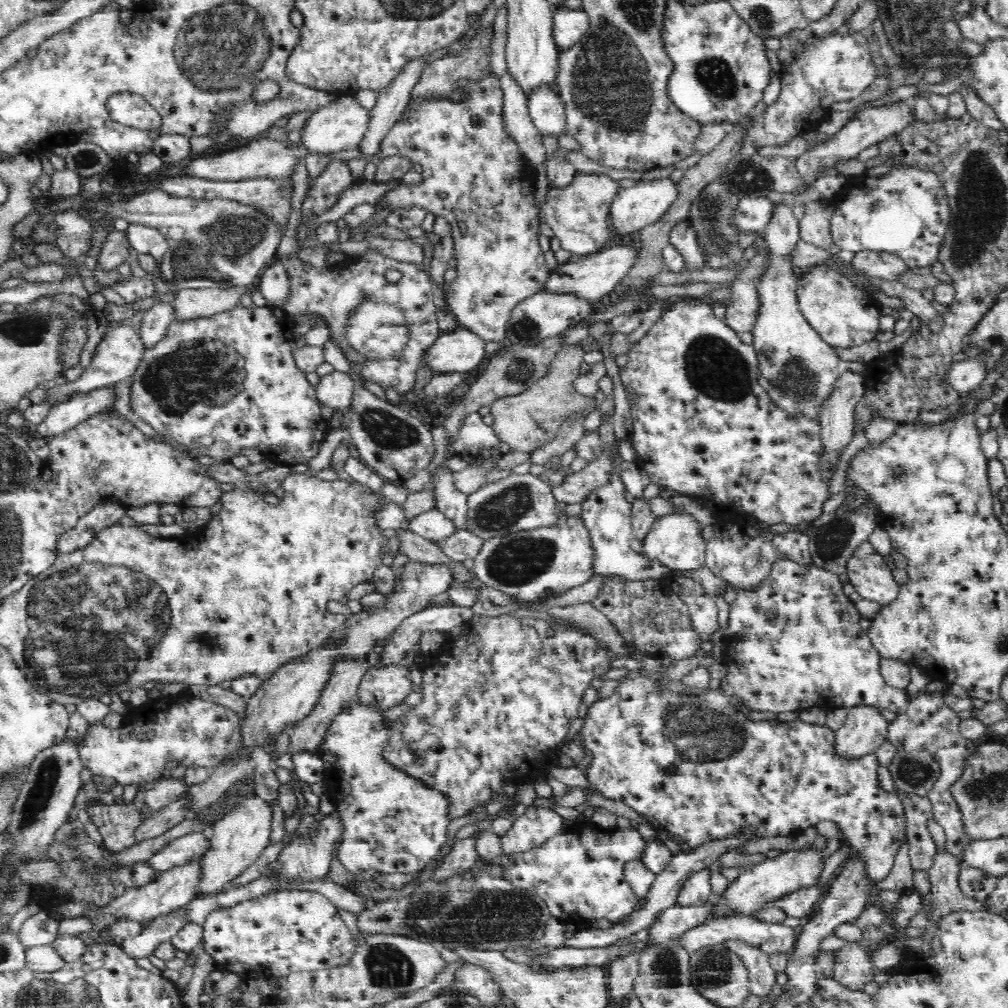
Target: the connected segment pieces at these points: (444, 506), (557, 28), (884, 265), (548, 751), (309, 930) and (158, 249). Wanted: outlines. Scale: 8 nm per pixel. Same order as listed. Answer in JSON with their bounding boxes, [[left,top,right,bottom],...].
[[434,472,468,528],[553,7,589,50],[851,250,908,280],[380,615,612,821],[203,890,357,982],[127,222,169,262]]

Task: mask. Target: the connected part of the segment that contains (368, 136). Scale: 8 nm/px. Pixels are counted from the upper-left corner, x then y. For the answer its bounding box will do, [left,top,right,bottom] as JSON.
[358,56,429,160]

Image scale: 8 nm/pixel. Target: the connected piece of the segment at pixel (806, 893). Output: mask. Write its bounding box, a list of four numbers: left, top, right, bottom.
[762,886,821,920]

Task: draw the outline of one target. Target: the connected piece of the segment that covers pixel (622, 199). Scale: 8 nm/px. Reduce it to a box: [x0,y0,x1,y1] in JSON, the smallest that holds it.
[608,177,678,240]

